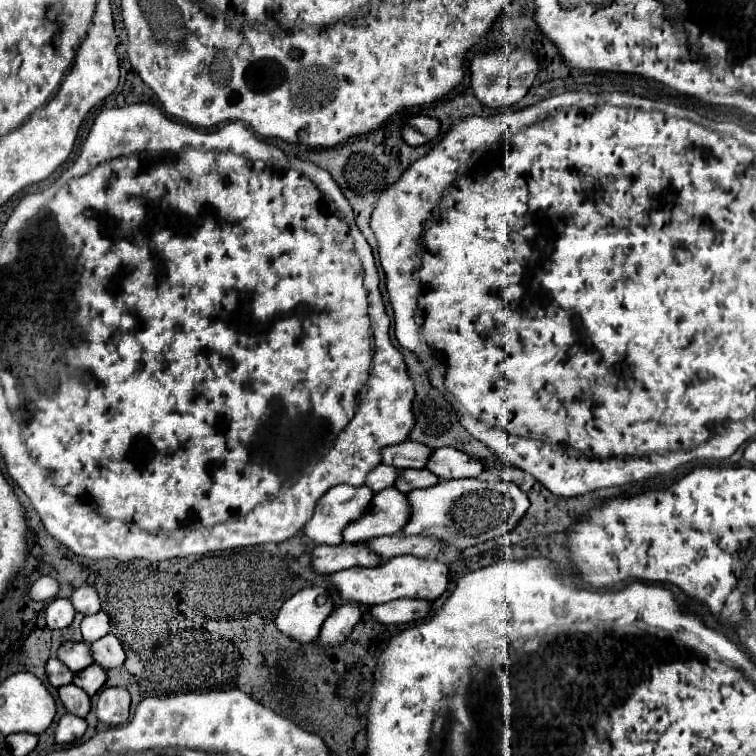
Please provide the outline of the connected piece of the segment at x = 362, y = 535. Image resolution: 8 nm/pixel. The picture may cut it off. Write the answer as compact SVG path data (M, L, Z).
M386 488L374 494L370 510L360 520L348 524L348 528L344 530L344 540L354 544L368 542L370 538L384 534L398 534L406 520L410 520L410 516L412 506L408 504L406 494L402 494L398 488Z

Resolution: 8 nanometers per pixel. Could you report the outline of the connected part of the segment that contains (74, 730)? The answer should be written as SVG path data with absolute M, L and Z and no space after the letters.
M64 714L56 726L56 742L58 744L70 744L76 742L78 738L82 738L82 734L86 732L86 722L84 718L72 716L72 714Z

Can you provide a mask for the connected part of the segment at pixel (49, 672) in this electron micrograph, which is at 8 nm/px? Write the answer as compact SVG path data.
M50 658L48 664L46 664L46 676L48 676L48 682L52 686L64 686L64 684L70 684L74 674L66 668L64 662L60 662L58 658Z

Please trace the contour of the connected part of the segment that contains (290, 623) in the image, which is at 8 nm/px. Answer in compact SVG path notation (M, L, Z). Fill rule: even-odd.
M308 586L296 592L284 602L276 616L276 628L300 642L314 642L320 636L324 620L330 616L334 602L328 600L322 606L316 604L316 598L324 594L324 586Z

